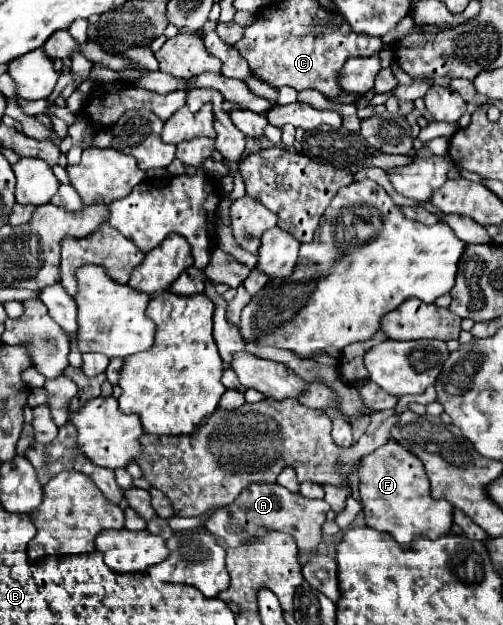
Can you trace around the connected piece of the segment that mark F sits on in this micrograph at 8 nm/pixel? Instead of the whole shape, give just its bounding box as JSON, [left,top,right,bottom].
[357,440,453,548]

